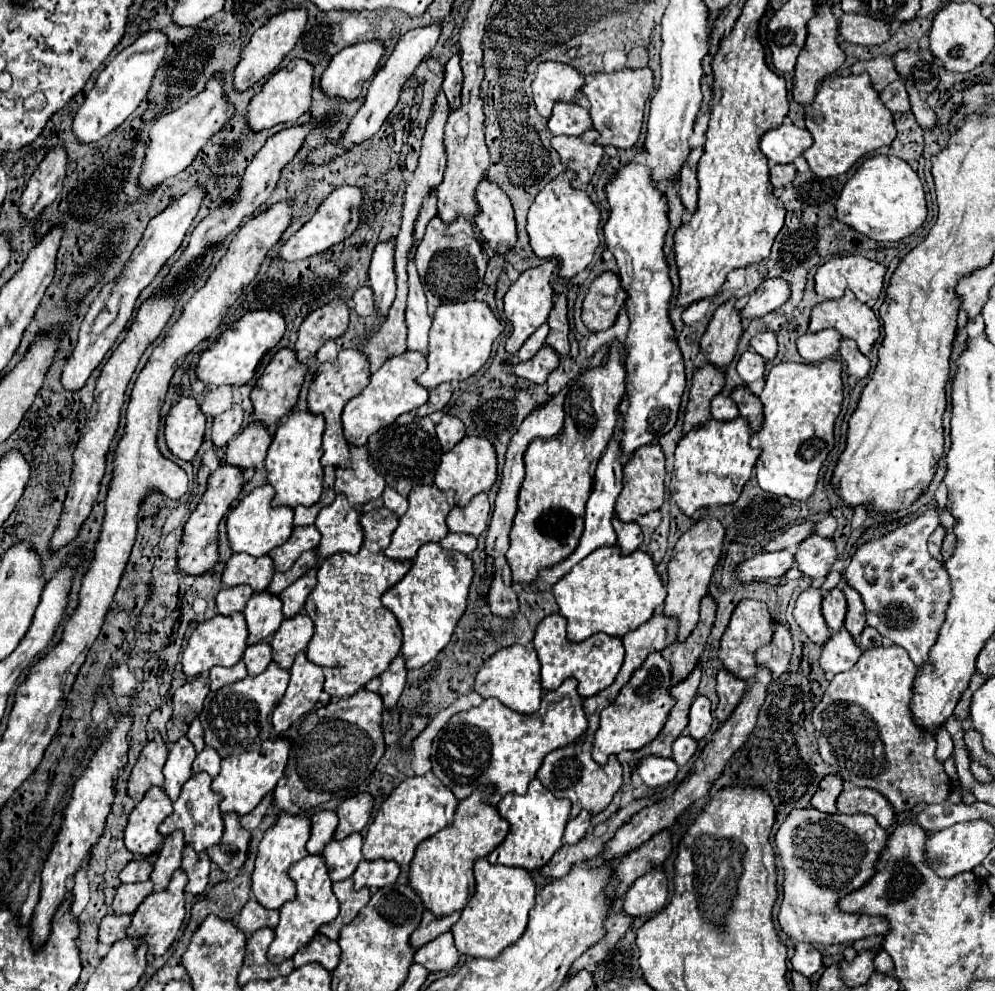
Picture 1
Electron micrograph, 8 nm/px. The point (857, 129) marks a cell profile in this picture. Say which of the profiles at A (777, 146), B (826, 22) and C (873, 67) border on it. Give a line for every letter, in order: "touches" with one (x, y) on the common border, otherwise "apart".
A: touches (812, 140)
B: touches (818, 86)
C: touches (870, 80)

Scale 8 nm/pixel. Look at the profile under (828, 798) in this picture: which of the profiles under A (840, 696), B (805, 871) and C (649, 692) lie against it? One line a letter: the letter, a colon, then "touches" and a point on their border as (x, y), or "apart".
A: touches (841, 777)
B: touches (822, 811)
C: apart

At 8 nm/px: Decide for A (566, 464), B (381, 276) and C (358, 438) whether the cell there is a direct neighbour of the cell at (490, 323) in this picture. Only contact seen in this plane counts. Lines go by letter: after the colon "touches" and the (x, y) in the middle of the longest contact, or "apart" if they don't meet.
A: apart
B: apart
C: touches (422, 373)

